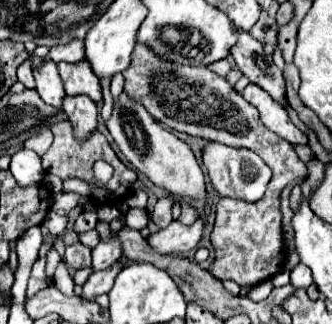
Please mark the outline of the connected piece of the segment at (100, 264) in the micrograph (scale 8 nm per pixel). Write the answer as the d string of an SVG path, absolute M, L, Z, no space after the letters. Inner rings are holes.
M111 221L111 239L109 241L101 241L95 249L93 249L93 271L99 271L99 269L107 269L109 265L113 265L115 261L119 261L123 257L123 251L121 251L121 241L117 239L117 233L121 231L123 223L119 221Z

